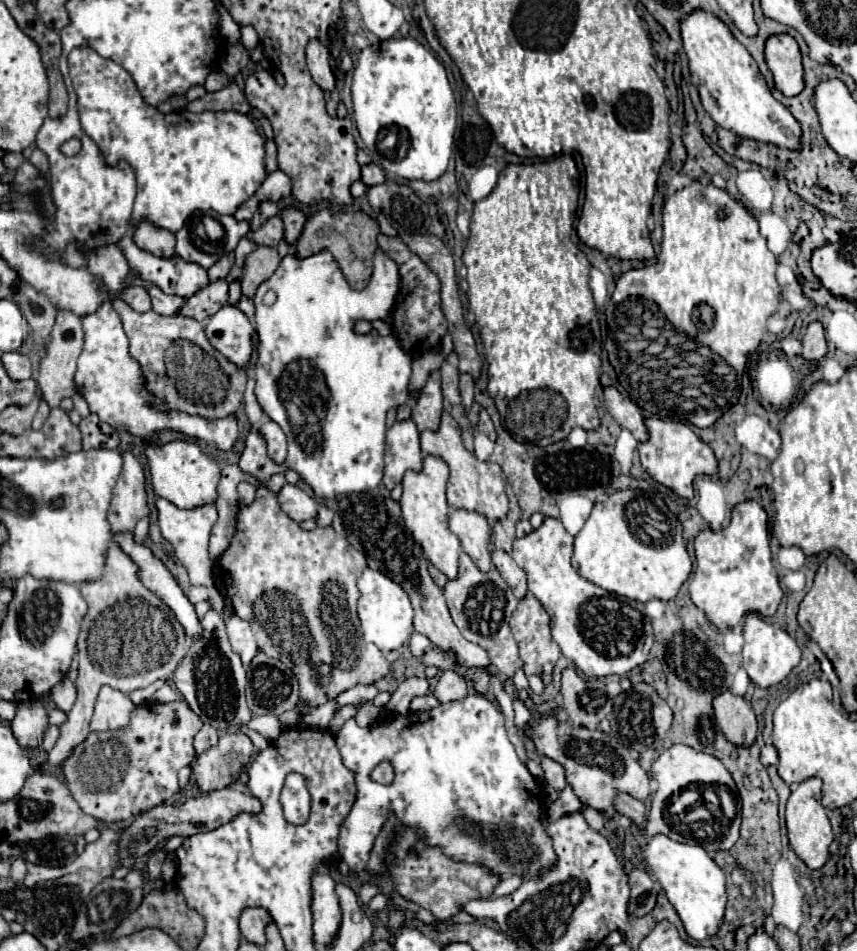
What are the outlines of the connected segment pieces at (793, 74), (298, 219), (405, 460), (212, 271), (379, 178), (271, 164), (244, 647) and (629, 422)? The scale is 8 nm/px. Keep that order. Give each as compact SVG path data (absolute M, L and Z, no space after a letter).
M774 34L766 40L766 64L774 76L776 88L784 96L796 96L804 88L802 58L796 40L788 34Z
M288 206L282 210L282 220L284 220L284 228L286 228L284 238L288 240L288 244L294 244L296 238L300 236L300 230L304 226L304 218L306 216L294 206Z
M408 418L402 422L394 422L386 430L384 444L384 478L382 484L392 490L404 476L406 470L422 470L422 454L418 442L416 424Z
M222 256L214 266L208 268L208 278L216 280L216 278L226 278L226 274L232 268L232 258L230 256Z
M366 164L366 166L362 166L362 176L360 176L360 180L362 180L366 186L372 186L372 184L384 182L384 180L386 180L386 174L384 174L384 170L382 170L380 166L376 166L376 164Z
M266 140L266 160L264 160L264 164L266 164L268 174L278 168L278 164L276 164L276 144L272 140Z
M230 616L226 620L226 628L228 628L228 638L232 644L232 650L236 650L236 654L240 654L242 662L248 666L258 652L256 638L254 638L250 624L238 616Z
M604 388L604 404L612 414L612 418L622 428L628 428L638 442L648 440L648 430L644 426L640 408L630 398L624 398L616 388Z

